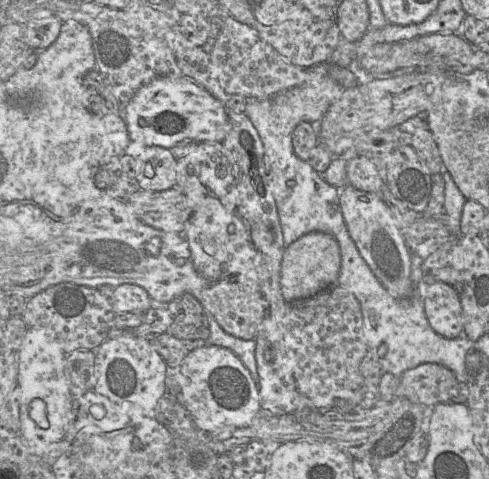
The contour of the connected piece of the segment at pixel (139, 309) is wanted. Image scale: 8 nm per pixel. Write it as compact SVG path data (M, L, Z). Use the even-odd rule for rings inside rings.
M121 284L114 287L110 298L115 313L134 312L144 314L151 306L152 299L148 292L137 284Z

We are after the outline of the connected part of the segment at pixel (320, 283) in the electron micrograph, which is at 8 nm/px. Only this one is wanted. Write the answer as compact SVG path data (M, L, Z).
M313 231L285 247L280 270L280 287L286 301L303 300L338 284L341 268L340 247L328 233Z

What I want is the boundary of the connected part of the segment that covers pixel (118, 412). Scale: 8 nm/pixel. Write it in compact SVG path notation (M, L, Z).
M119 335L105 340L96 349L95 354L97 382L93 390L102 395L102 400L92 405L90 411L93 418L85 422L86 428L79 433L106 435L114 431L129 429L130 426L136 425L136 421L146 421L147 416L152 416L157 421L156 406L158 400L167 391L165 378L168 366L152 343L133 335Z

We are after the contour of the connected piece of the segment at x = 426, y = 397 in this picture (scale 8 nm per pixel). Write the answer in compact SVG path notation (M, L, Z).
M423 363L399 378L395 397L406 397L425 406L451 401L451 389L459 382L454 373L437 363Z

